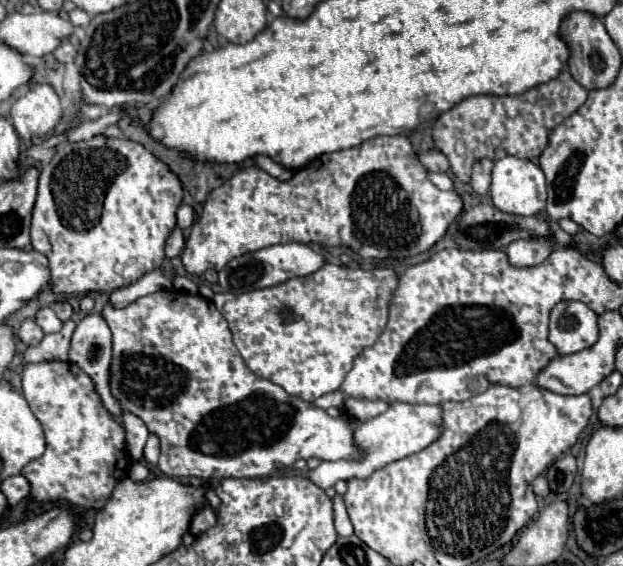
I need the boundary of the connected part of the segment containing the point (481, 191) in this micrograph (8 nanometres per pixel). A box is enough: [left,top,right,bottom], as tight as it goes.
[471,159,493,197]

